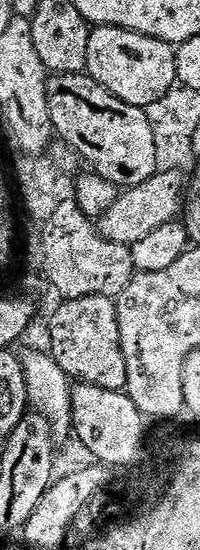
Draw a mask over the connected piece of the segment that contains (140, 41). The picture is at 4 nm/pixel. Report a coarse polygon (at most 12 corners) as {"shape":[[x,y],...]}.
{"shape":[[125,28],[88,33],[87,75],[147,109],[177,87],[176,48]]}

